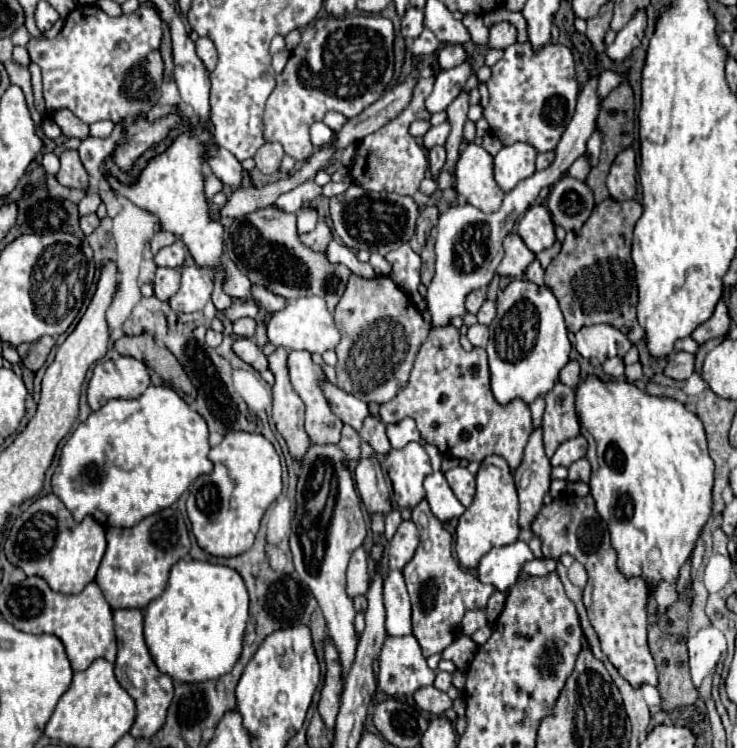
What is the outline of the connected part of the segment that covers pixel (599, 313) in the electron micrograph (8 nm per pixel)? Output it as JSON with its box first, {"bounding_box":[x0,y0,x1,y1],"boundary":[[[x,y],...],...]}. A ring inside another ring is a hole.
{"bounding_box":[546,198,644,342],"boundary":[[[606,198],[594,206],[580,230],[566,234],[560,254],[546,268],[546,286],[554,290],[570,332],[592,324],[610,324],[632,342],[644,338],[644,330],[636,320],[638,290],[630,258],[632,230],[640,214],[642,206],[636,200],[616,202]]]}

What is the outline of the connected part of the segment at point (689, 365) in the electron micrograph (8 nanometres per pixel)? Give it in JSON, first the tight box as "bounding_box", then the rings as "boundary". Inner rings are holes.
{"bounding_box":[664,352,694,380],"boundary":[[[676,352],[668,358],[668,366],[664,370],[666,376],[674,380],[686,380],[694,374],[694,354],[688,352]]]}

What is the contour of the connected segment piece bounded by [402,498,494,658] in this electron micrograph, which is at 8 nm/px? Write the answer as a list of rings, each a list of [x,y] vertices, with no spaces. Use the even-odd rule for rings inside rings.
[[[426,498],[412,508],[412,520],[420,530],[420,544],[414,558],[404,566],[402,574],[412,600],[412,630],[420,642],[422,654],[428,658],[440,654],[458,634],[460,620],[466,610],[484,608],[494,592],[494,586],[482,584],[468,568],[460,566],[452,556],[452,536],[444,524],[434,518]]]

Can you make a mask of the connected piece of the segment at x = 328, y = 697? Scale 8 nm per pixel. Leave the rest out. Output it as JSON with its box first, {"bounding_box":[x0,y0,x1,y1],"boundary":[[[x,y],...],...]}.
{"bounding_box":[318,642,344,732],"boundary":[[[326,642],[326,678],[324,688],[318,704],[318,712],[330,732],[334,732],[334,718],[340,710],[340,698],[344,690],[344,678],[342,678],[342,664],[338,658],[338,650],[332,642]]]}

